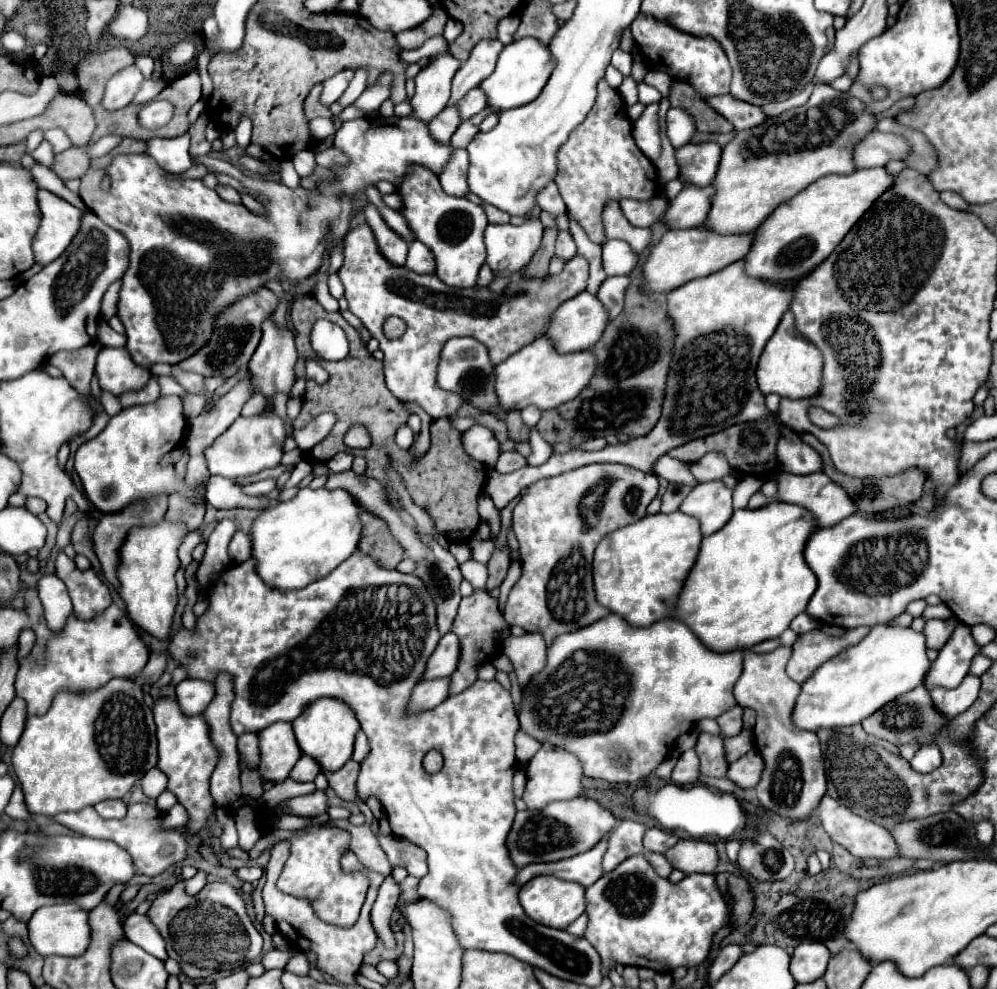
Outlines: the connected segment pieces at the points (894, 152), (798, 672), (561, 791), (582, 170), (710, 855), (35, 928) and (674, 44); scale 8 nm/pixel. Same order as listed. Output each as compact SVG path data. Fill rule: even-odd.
M875 129L855 145L853 163L855 163L855 169L883 167L891 159L903 159L907 151L909 151L909 145L903 137L879 133Z
M855 627L855 629L845 629L843 635L833 637L827 635L825 631L807 631L799 633L797 641L793 643L793 653L787 663L787 675L803 683L819 665L829 661L831 657L839 655L843 649L859 643L871 627Z
M541 747L527 765L527 789L525 789L523 801L527 803L529 809L541 809L551 801L579 797L581 777L583 777L583 771L579 767L579 761L573 755L567 755L565 751L551 751Z
M607 81L597 87L599 95L587 119L575 127L569 139L557 151L557 177L555 183L567 205L567 211L581 223L589 239L605 243L601 211L607 199L649 199L657 193L655 167L635 145L631 123L625 115L625 103L619 91L611 89Z
M681 839L665 853L665 859L683 873L715 873L717 851L713 843Z
M71 903L41 907L39 911L33 913L27 927L29 927L29 941L41 957L51 957L51 955L79 957L87 949L89 933L91 933L89 923L87 923L87 913L83 913L79 907Z
M647 13L637 15L637 19L631 23L631 33L635 43L643 47L645 59L651 69L659 69L671 75L675 81L689 83L701 99L711 99L730 92L731 65L725 51L713 37L697 37L691 33L683 33L681 29L659 21Z

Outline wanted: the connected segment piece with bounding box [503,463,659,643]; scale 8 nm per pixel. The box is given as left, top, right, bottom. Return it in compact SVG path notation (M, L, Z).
M613 463L585 465L527 487L513 509L513 531L521 549L521 577L507 599L503 613L507 625L539 631L551 643L555 635L609 615L593 593L591 563L595 547L603 535L645 517L657 487L655 475Z

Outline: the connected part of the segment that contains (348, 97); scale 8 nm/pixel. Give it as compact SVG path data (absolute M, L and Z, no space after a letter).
M359 69L359 73L355 73L355 77L353 77L353 81L349 83L349 87L345 89L345 93L337 99L337 103L341 105L341 107L347 107L347 105L351 105L363 91L365 91L365 87L367 87L367 83L365 83L365 79L367 79L367 73L365 73L365 69Z

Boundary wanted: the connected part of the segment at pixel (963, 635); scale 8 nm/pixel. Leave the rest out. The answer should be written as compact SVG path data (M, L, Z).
M961 625L953 631L945 647L939 651L939 657L931 663L931 669L925 673L925 687L957 687L969 671L971 659L979 653L979 645L973 641L967 625Z

